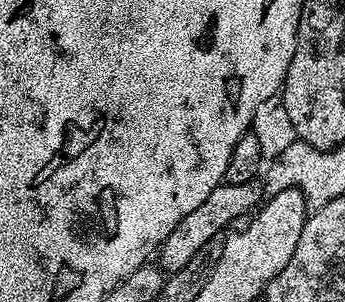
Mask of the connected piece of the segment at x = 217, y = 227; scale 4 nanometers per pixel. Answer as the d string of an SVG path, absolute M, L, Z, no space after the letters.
M259 179L241 184L219 184L211 192L210 198L202 202L202 206L197 206L191 214L186 214L186 218L182 218L182 222L178 222L174 230L170 230L170 238L166 238L166 242L162 242L158 249L159 267L168 274L182 270L182 266L186 266L186 262L190 262L190 258L194 258L194 254L198 254L198 250L202 250L202 246L210 242L210 238L221 235L225 231L223 228L231 229L238 217L248 216L261 203L265 192L265 185Z

